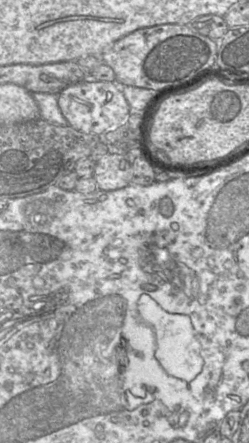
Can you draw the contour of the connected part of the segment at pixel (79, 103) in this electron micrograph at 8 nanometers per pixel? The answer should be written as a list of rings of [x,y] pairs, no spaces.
[[[89,78],[69,85],[60,91],[58,106],[72,128],[95,135],[103,135],[119,127],[131,113],[131,107],[116,81],[107,82]]]

